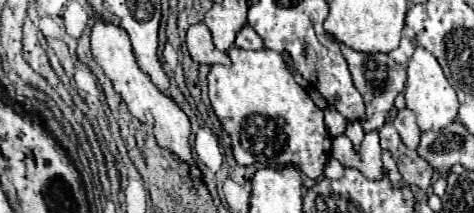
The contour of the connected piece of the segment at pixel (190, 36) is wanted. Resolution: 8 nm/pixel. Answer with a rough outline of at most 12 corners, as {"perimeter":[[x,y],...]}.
{"perimeter":[[206,23],[186,33],[188,53],[196,63],[230,65],[226,51],[216,49]]}

